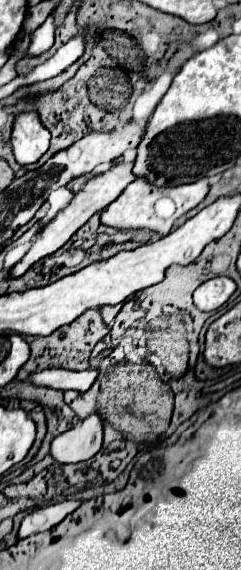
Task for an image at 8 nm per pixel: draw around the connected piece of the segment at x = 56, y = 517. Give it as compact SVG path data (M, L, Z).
M61 501L61 503L55 503L55 505L47 505L47 507L41 507L37 511L31 511L23 521L21 521L21 527L17 531L17 539L25 539L29 535L35 535L35 533L43 533L43 531L49 531L53 529L55 525L59 525L69 513L73 513L81 503L79 501Z

